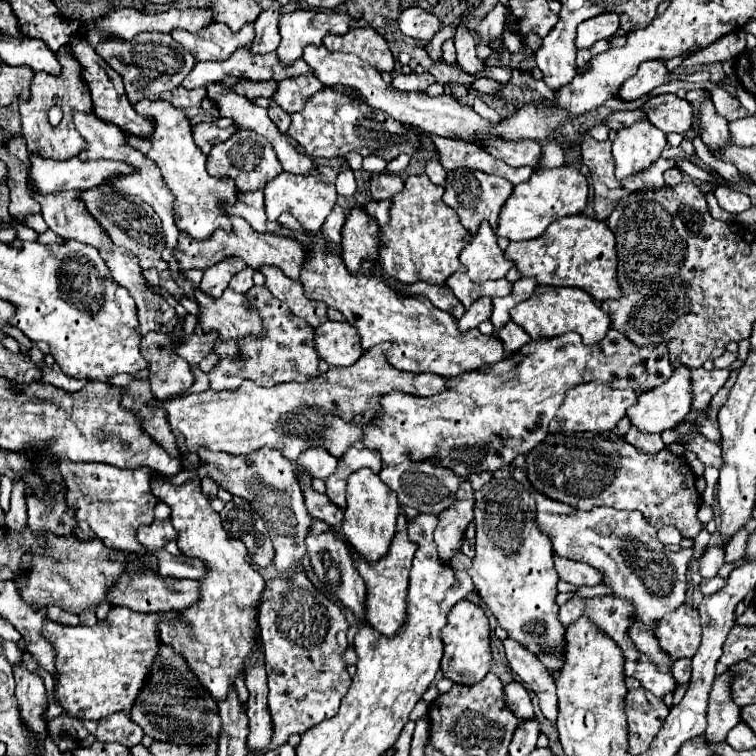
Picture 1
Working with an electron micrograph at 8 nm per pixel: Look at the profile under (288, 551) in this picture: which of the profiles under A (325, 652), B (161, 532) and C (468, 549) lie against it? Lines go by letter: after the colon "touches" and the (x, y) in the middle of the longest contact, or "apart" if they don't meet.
A: touches (289, 575)
B: apart
C: apart

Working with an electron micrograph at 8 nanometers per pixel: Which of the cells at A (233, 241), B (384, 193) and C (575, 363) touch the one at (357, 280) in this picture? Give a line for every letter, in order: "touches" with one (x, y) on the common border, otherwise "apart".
A: touches (307, 256)
B: apart
C: touches (464, 372)

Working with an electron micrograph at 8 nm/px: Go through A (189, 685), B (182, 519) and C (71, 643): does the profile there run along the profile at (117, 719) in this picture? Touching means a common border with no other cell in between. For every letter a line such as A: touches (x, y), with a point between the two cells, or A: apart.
A: touches (136, 724)
B: apart
C: touches (106, 716)

